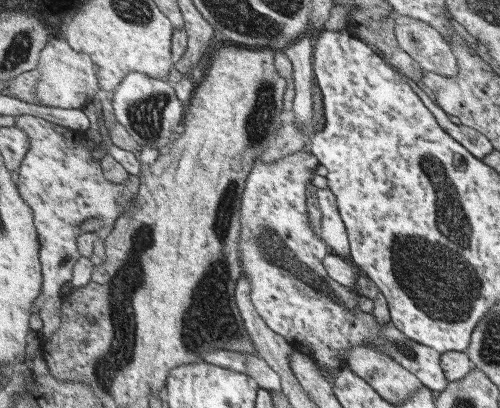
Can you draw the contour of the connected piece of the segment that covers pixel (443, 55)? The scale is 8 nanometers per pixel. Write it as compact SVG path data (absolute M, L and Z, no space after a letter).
M401 16L394 17L394 35L398 46L418 63L422 71L443 77L457 75L457 62L446 39L426 22Z

